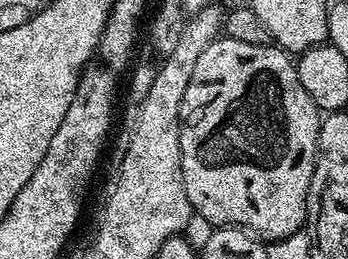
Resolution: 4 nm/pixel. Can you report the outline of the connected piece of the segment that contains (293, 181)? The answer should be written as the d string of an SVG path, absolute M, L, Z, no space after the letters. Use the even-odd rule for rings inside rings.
M221 36L211 41L198 55L198 63L194 66L194 75L190 75L190 83L186 87L186 95L182 95L180 108L180 162L182 163L182 179L186 183L186 195L192 204L192 212L212 227L235 227L243 229L265 242L281 241L290 235L301 232L308 220L308 192L316 166L316 148L322 120L321 110L316 108L314 99L306 95L302 83L298 83L298 71L295 60L275 44L255 45L254 43L238 43L238 39Z

